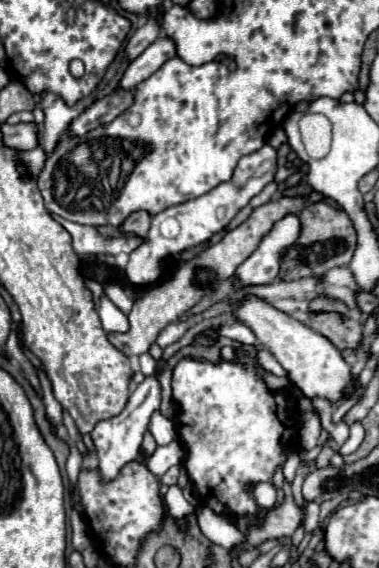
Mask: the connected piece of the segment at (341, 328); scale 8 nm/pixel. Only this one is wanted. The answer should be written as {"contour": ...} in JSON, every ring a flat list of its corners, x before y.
{"contour":[[322,311,322,313,310,313,308,323,312,329,328,337,338,349,344,347,358,349,362,341,362,325,356,317,344,317,334,311]]}

